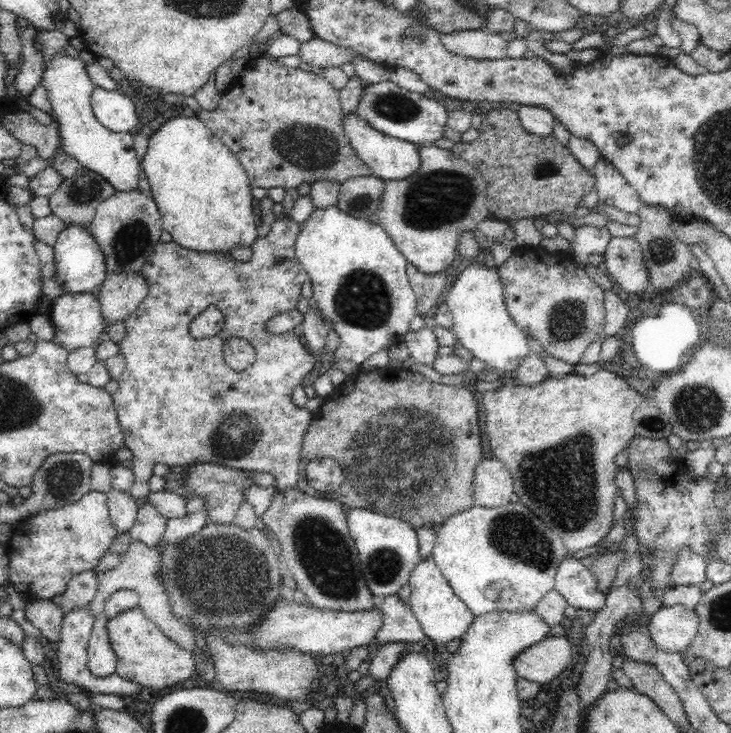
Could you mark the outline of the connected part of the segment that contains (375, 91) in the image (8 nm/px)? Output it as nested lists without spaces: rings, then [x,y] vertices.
[[[390,80],[366,85],[355,112],[383,135],[410,142],[417,147],[432,145],[432,142],[440,140],[447,126],[447,110],[442,100],[400,88]]]

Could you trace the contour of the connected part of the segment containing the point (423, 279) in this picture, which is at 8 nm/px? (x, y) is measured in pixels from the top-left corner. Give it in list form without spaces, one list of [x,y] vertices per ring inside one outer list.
[[[406,263],[406,274],[416,295],[416,314],[426,316],[430,308],[437,306],[437,300],[440,300],[440,294],[446,288],[446,277],[444,271],[436,274],[421,273],[412,263]]]

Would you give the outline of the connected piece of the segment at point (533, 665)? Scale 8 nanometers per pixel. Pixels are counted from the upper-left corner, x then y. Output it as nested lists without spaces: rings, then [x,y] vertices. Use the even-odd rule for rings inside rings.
[[[549,635],[522,650],[513,660],[517,678],[539,685],[554,680],[572,662],[573,642],[565,635]]]

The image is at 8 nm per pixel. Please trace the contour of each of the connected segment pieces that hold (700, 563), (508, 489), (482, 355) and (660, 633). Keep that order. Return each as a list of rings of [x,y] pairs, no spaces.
[[[687,546],[678,550],[678,558],[672,564],[670,582],[673,585],[700,586],[707,579],[706,565],[708,561],[703,555],[692,552]]]
[[[496,457],[482,459],[473,479],[474,505],[500,507],[511,503],[513,478],[501,460]]]
[[[472,263],[458,275],[444,302],[453,316],[452,331],[457,342],[489,370],[509,376],[531,352],[527,335],[516,326],[505,308],[503,286],[496,268]]]
[[[674,605],[671,607],[661,606],[653,614],[648,627],[651,634],[651,641],[654,643],[656,649],[666,653],[677,653],[680,655],[690,650],[691,642],[694,640],[699,629],[699,618],[695,609],[688,610],[682,605]]]

